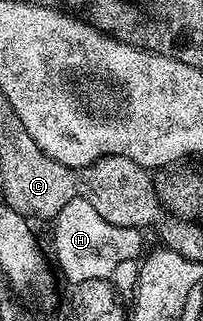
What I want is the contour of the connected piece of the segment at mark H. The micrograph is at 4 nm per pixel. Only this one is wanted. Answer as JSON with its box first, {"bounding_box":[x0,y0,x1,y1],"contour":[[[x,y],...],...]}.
{"bounding_box":[53,196,144,285],"contour":[[[80,196],[62,206],[53,219],[55,225],[55,260],[65,279],[72,285],[89,278],[113,277],[122,264],[127,264],[143,248],[144,233],[137,228],[115,226],[101,218],[89,202]]]}

